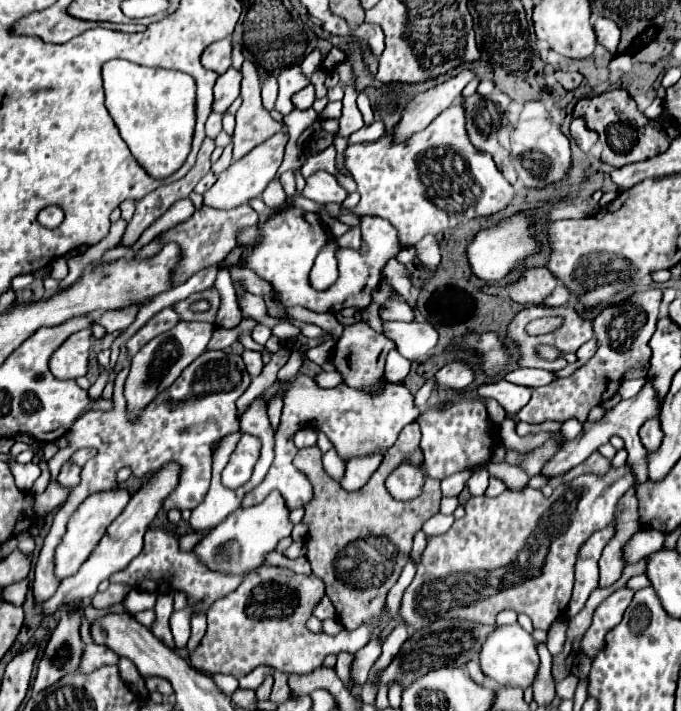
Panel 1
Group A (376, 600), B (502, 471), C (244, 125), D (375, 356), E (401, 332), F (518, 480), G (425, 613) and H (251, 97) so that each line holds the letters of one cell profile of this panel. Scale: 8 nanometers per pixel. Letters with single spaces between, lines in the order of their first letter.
A
B F
C H
D
E
G

